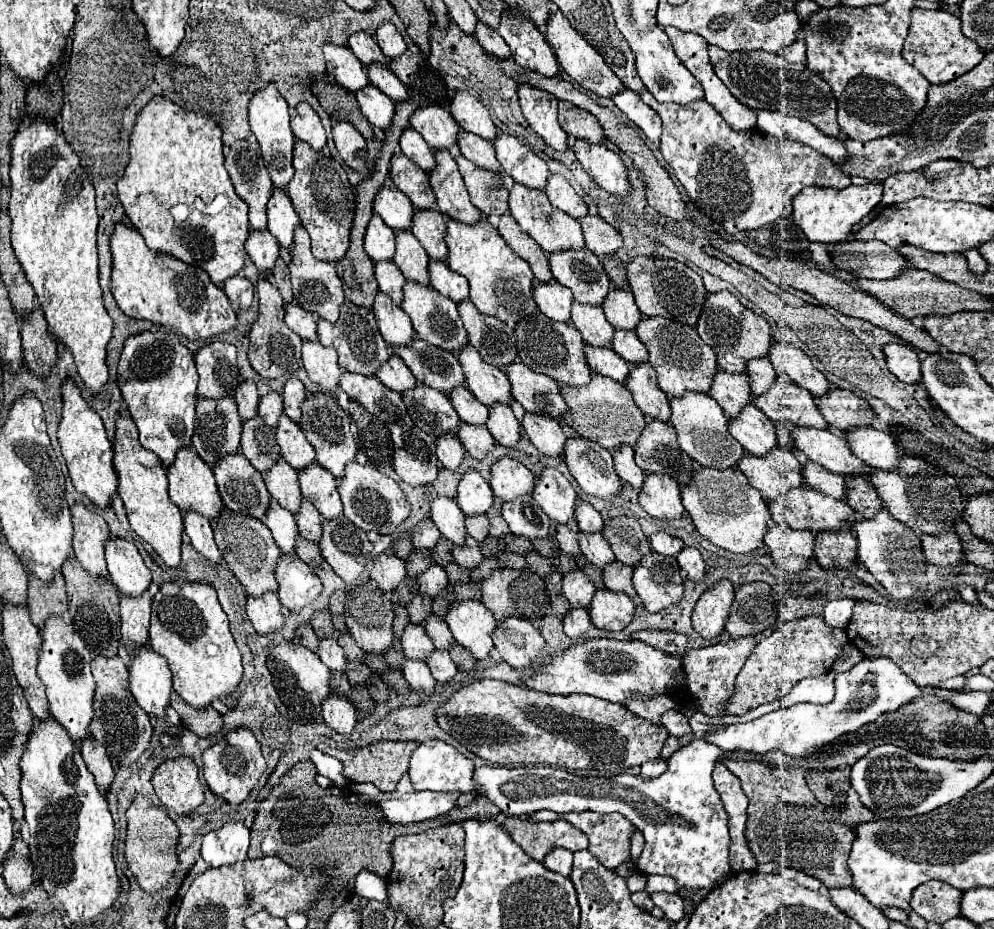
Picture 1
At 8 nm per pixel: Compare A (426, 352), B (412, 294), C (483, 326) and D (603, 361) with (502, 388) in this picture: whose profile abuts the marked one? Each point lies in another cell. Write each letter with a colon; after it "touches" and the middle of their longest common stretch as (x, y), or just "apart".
A: touches (460, 367)
B: touches (461, 346)
C: touches (482, 357)
D: apart

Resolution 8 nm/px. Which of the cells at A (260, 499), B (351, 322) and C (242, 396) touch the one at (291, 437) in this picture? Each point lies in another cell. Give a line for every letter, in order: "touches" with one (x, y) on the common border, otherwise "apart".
A: apart
B: apart
C: apart

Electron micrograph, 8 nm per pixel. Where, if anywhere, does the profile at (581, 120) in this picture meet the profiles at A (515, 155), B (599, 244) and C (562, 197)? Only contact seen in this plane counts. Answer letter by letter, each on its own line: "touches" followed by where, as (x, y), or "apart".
A: apart
B: apart
C: apart

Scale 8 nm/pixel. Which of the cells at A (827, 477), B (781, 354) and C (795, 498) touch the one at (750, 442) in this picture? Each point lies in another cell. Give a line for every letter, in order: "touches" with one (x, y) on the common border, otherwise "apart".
A: apart
B: apart
C: apart

